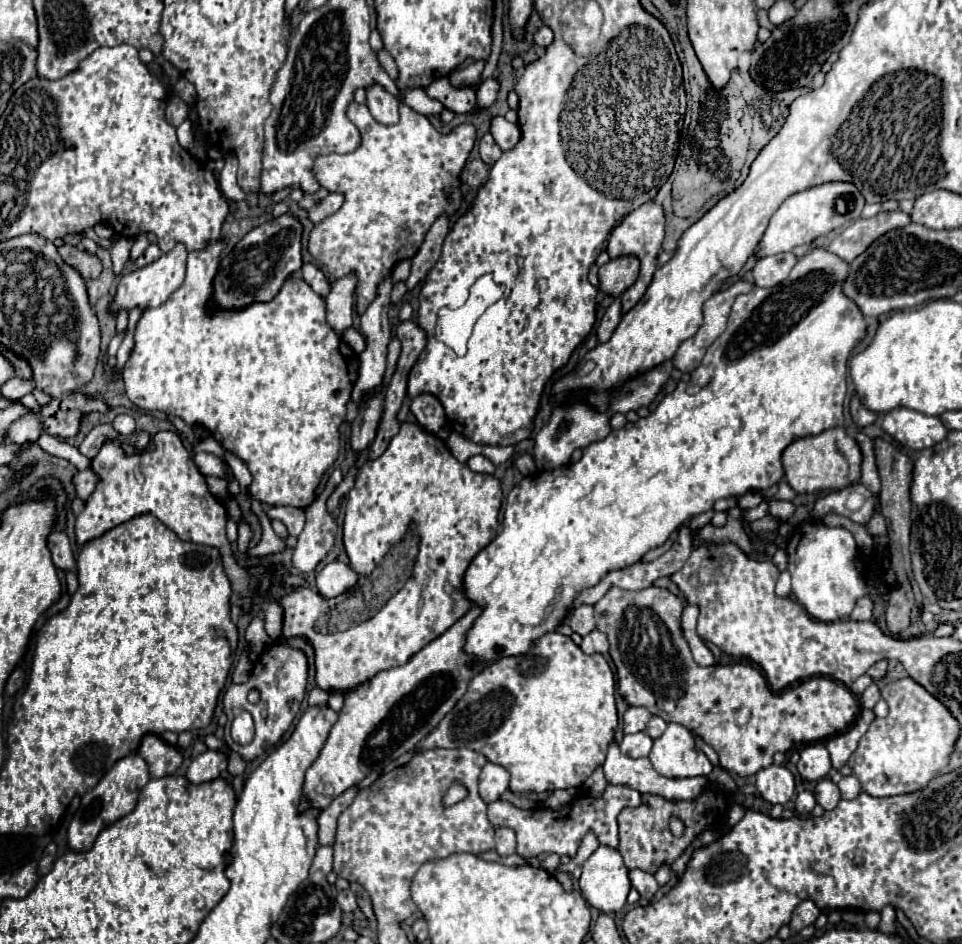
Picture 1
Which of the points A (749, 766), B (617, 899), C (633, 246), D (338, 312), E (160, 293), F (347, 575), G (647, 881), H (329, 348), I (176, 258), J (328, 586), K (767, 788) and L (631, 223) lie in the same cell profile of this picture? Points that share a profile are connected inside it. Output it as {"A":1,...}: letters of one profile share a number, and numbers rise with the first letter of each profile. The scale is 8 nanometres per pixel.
{"A":1,"B":2,"C":3,"D":4,"E":5,"F":6,"G":7,"H":8,"I":5,"J":6,"K":9,"L":3}

